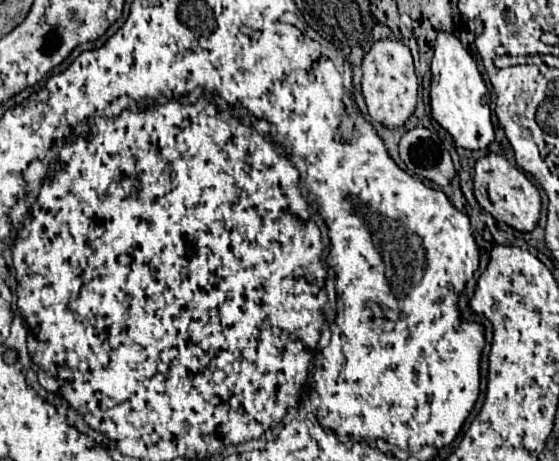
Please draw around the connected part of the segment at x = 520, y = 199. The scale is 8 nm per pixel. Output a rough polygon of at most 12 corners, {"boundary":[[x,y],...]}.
{"boundary":[[497,153],[477,161],[475,199],[521,233],[541,217],[539,189]]}

